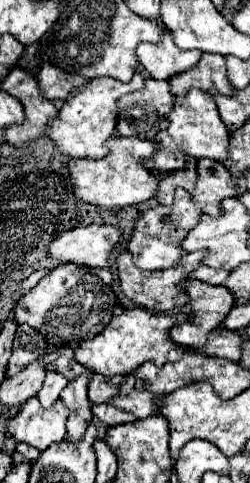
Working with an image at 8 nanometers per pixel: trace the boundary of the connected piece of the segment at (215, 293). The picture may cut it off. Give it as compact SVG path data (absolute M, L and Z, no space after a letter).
M194 279L182 281L180 289L184 289L190 297L192 319L174 325L170 329L170 339L184 347L204 347L208 331L220 327L224 315L228 315L228 311L232 309L234 305L232 293L222 285L214 287Z

